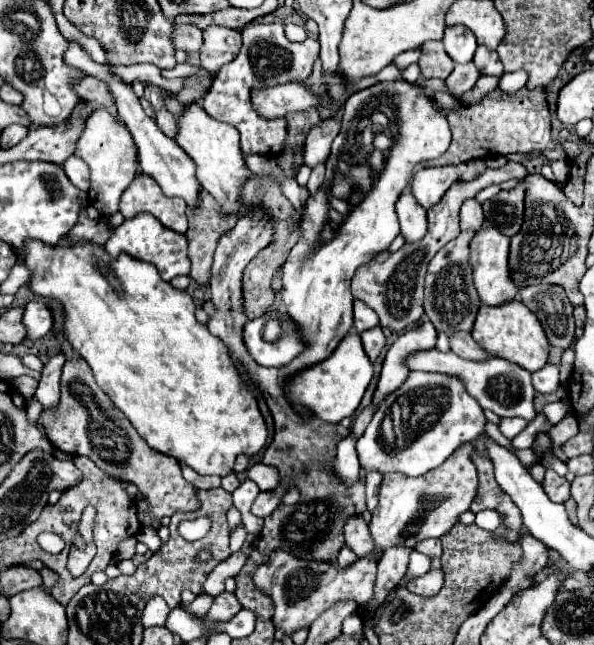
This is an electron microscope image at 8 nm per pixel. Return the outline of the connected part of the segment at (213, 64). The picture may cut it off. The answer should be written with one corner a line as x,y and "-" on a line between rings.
210,26
204,30
204,44
200,50
202,68
210,74
218,72
224,64
238,56
238,48
242,46
242,34
224,26

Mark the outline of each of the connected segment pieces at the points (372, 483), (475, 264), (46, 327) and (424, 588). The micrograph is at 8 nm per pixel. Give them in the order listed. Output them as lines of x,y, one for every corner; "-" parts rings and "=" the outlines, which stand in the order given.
370,472
366,474
366,504
368,504
368,510
372,512
378,504
378,490
380,490
380,484
382,484
382,476
378,472
=
482,226
474,240
470,240
470,266
474,268
474,286
484,304
504,304
514,300
518,288
514,288
508,274
508,246
510,238
494,230
492,226
=
30,302
24,308
22,324
26,328
26,340
40,340
52,328
50,310
42,302
=
430,570
430,572
426,572
424,576
412,580
406,588
408,588
410,592
420,596
432,597
442,588
442,582
444,582
442,570

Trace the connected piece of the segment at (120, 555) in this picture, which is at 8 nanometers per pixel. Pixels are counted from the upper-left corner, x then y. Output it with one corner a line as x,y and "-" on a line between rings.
128,538
128,540
124,540
120,546
118,546
118,552
116,552
116,556
114,556
114,560
118,562
118,560
130,560
136,552
134,552
134,546
136,546
136,538

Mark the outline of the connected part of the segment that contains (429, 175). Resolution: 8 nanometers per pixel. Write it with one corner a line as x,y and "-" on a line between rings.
470,160
466,164
458,166
440,166
440,168
422,168
412,178
412,194
418,200
418,204
426,210
430,210
434,204
442,200
446,190
456,182
458,176
480,176
486,170
484,160

